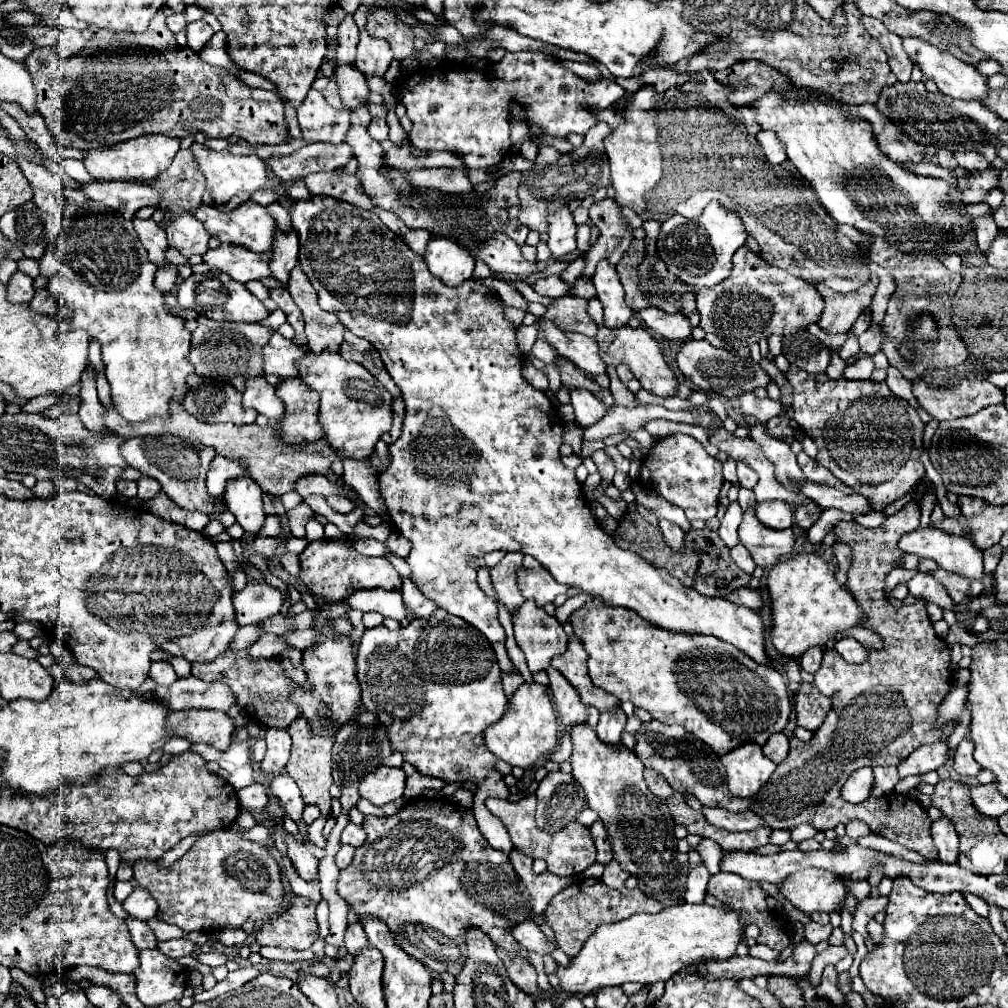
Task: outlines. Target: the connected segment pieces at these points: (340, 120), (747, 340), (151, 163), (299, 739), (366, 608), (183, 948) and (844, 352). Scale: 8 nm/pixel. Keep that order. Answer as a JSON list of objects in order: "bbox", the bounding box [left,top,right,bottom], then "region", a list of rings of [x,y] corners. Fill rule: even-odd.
[{"bbox":[297,90,349,142],"region":[[[309,90],[297,120],[305,142],[343,142],[349,132],[349,110],[329,106],[317,90]]]},{"bbox":[695,246,825,348],"region":[[[745,246],[733,256],[733,274],[715,288],[695,290],[697,310],[701,312],[701,328],[711,332],[735,348],[747,348],[759,338],[771,334],[795,336],[805,332],[809,324],[819,322],[825,308],[823,296],[813,284],[793,276],[787,270],[761,262],[759,256]]]},{"bbox":[83,134,179,182],"region":[[[163,134],[139,136],[139,138],[133,138],[129,142],[117,142],[109,148],[89,150],[83,158],[83,164],[85,164],[87,172],[99,182],[111,182],[111,180],[151,182],[171,166],[177,150],[179,150],[179,138],[169,138]]]},{"bbox":[287,716,333,814],"region":[[[301,716],[293,722],[293,726],[289,726],[289,734],[293,738],[293,748],[291,748],[291,758],[287,762],[287,774],[301,788],[305,804],[317,804],[321,808],[321,814],[327,814],[331,808],[329,788],[333,784],[333,774],[331,774],[331,770],[333,770],[333,760],[331,760],[333,738],[329,738],[329,736],[321,738],[321,736],[309,734],[307,720]]]},{"bbox":[345,590,411,620],"region":[[[355,590],[345,604],[349,608],[361,610],[361,612],[379,612],[385,618],[393,618],[393,620],[403,620],[407,616],[411,616],[405,606],[403,606],[403,598],[399,590]]]},{"bbox":[157,938,195,958],"region":[[[179,938],[179,940],[165,940],[165,942],[159,942],[157,944],[159,950],[163,954],[167,954],[169,958],[183,958],[183,956],[189,956],[195,948],[195,944],[191,940],[185,940],[185,938]]]},{"bbox":[839,337,859,361],"region":[[[849,337],[839,351],[839,357],[844,361],[853,355],[859,353],[858,340],[854,337]]]}]

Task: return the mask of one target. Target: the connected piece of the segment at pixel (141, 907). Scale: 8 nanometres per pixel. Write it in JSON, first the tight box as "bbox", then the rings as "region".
{"bbox":[123,888,157,920],"region":[[[135,888],[133,894],[123,902],[125,912],[137,920],[149,920],[157,916],[157,902],[145,888]]]}

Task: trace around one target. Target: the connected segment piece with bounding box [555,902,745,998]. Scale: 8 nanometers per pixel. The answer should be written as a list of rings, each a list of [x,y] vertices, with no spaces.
[[[675,904],[663,908],[659,914],[635,914],[633,918],[599,926],[583,944],[577,956],[569,960],[567,966],[557,964],[555,976],[559,978],[559,990],[567,996],[587,996],[593,994],[593,990],[605,988],[605,986],[621,986],[625,982],[641,982],[641,984],[653,984],[653,982],[667,982],[681,966],[687,966],[691,962],[703,962],[703,960],[729,960],[735,954],[735,946],[739,940],[745,940],[743,936],[743,924],[739,922],[737,912],[725,912],[721,908],[713,908],[709,904]]]

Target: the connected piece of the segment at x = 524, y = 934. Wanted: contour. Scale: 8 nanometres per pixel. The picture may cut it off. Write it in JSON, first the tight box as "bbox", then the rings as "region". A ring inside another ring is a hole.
{"bbox":[513,918,553,954],"region":[[[531,918],[513,926],[513,936],[525,950],[533,950],[537,954],[551,954],[553,950],[553,944],[545,938],[541,928]]]}

